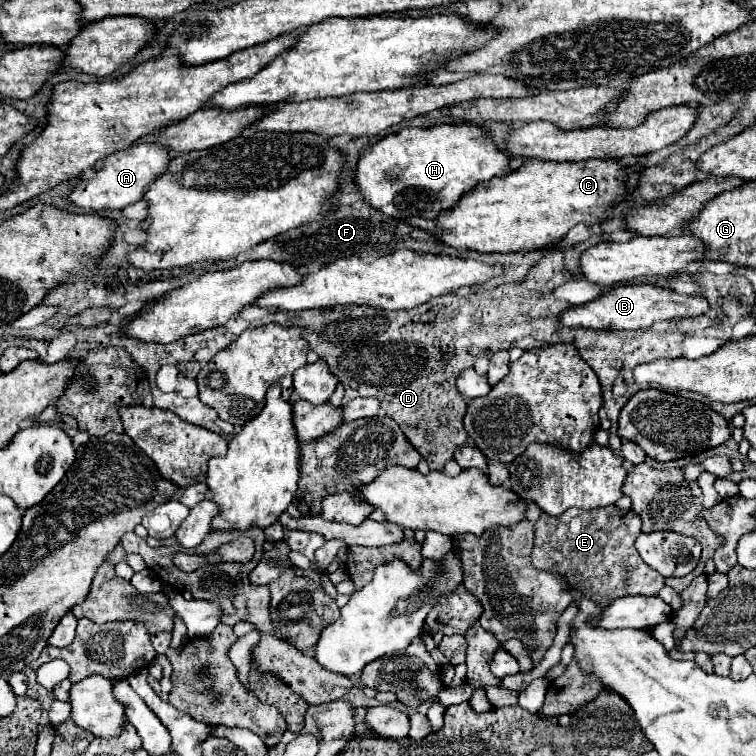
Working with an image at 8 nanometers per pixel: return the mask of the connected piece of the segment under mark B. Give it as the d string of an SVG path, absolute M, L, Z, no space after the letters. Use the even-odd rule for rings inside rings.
M633 284L633 286L613 286L599 300L565 310L561 314L561 324L571 328L593 328L593 330L647 330L655 322L691 318L705 314L707 310L709 302L703 296L677 294L669 288L661 288L655 284Z

